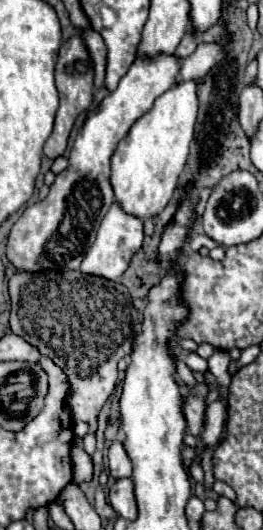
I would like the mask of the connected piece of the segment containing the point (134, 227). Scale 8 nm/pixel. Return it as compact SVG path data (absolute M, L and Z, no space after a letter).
M113 202L113 206L105 214L105 218L97 230L95 244L91 246L91 250L83 258L81 270L85 274L101 276L107 280L117 280L127 270L129 260L141 248L141 244L143 244L143 220L133 216L133 214L127 214L119 202Z

